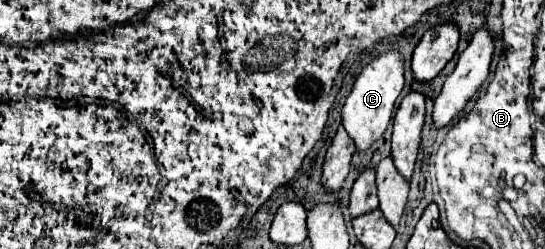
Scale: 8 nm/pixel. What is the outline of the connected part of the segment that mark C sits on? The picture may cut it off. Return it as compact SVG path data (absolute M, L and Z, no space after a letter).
M388 51L388 53L378 55L358 75L342 107L342 125L360 151L368 149L386 131L402 87L404 87L404 57L400 51Z

